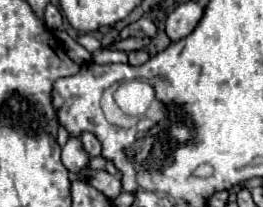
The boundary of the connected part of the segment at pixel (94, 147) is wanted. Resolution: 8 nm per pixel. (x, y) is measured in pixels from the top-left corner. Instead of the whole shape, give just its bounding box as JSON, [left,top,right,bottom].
[80,133,100,157]

